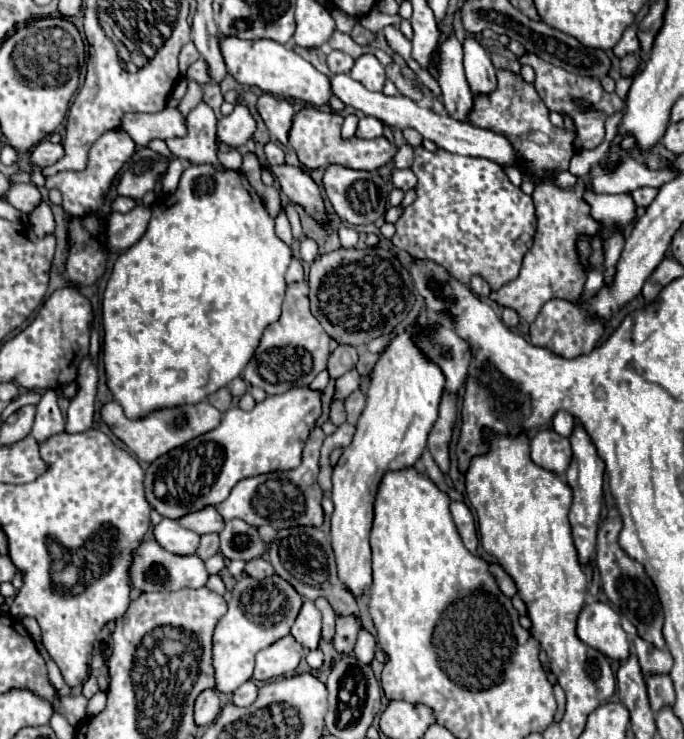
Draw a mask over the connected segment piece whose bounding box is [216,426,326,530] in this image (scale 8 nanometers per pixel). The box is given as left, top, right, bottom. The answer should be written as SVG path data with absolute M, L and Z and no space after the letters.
M320 426L310 430L310 436L304 446L302 454L302 464L292 470L282 470L282 472L270 472L270 474L260 474L252 478L240 480L230 496L216 506L216 510L222 514L224 520L232 518L242 518L250 526L262 526L262 524L272 524L272 528L282 530L282 528L294 528L294 526L322 526L324 522L324 512L322 512L322 490L318 486L318 456L320 456L320 446L324 442L326 434L322 432Z

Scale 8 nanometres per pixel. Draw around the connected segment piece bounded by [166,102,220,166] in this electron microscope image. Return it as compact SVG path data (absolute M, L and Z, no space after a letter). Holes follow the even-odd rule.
M200 102L186 118L188 118L190 134L186 138L167 139L168 150L176 158L190 160L192 164L208 162L218 166L220 162L216 158L216 142L214 142L214 132L216 132L214 110L206 102ZM204 158L210 158L210 160L204 160Z

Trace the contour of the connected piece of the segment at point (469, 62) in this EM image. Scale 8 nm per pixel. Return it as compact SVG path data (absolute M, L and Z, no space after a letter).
M468 36L462 42L464 48L464 70L466 70L466 80L470 84L470 90L494 90L494 78L496 70L486 54L486 50L480 46L480 42L474 36Z

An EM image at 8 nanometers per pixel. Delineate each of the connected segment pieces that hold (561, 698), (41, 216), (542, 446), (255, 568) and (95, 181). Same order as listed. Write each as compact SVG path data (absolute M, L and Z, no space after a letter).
M554 684L553 690L557 702L557 711L554 716L554 722L559 722L562 719L565 712L566 697L564 690L562 690L559 684Z
M42 202L32 214L30 214L30 224L32 230L38 238L44 238L48 234L54 232L54 216L50 212L50 206L46 202Z
M542 430L538 432L532 442L532 460L552 472L566 472L570 462L572 462L572 448L570 448L570 440L556 434L554 430Z
M256 558L256 560L250 560L250 562L246 562L246 574L248 576L252 576L252 578L268 578L268 576L272 576L274 574L274 568L272 568L272 564L268 562L268 560L264 560L264 558Z
M110 130L106 132L90 150L90 162L86 170L82 172L58 172L50 178L46 178L48 188L58 188L64 196L62 208L72 218L82 218L86 214L96 212L104 204L104 196L110 190L116 174L122 170L122 166L128 162L128 158L134 154L134 142L128 138L124 130Z

